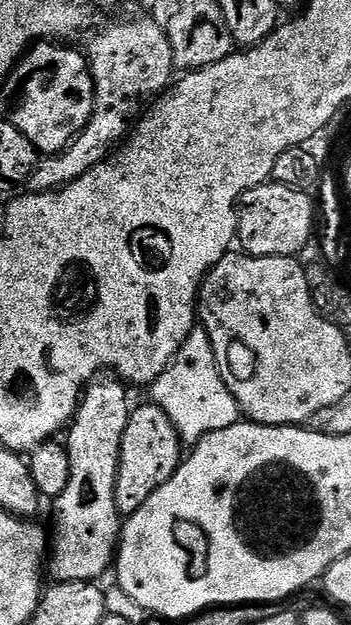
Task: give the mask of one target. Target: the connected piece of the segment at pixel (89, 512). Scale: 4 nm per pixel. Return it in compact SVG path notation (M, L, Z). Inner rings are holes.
M99 379L83 391L78 410L68 425L70 437L64 440L70 459L70 477L64 494L53 501L54 532L52 528L48 540L49 579L60 584L101 581L101 576L109 568L111 571L116 560L120 513L114 501L114 487L118 477L118 451L130 421L132 404L126 401L127 389L117 379L109 379Z

